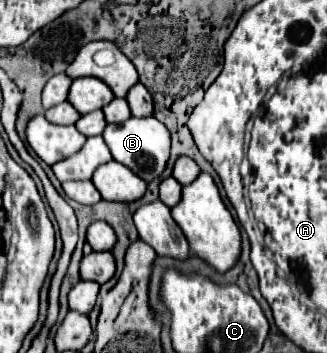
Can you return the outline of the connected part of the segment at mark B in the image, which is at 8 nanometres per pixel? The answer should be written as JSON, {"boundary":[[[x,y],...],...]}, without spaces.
{"boundary":[[[131,116],[129,120],[125,120],[121,124],[107,124],[103,138],[111,150],[113,160],[117,160],[117,162],[125,164],[127,168],[131,168],[133,172],[137,172],[137,176],[141,176],[145,182],[157,178],[165,170],[165,164],[169,160],[171,138],[169,138],[169,130],[155,116],[147,116],[147,118]]]}

